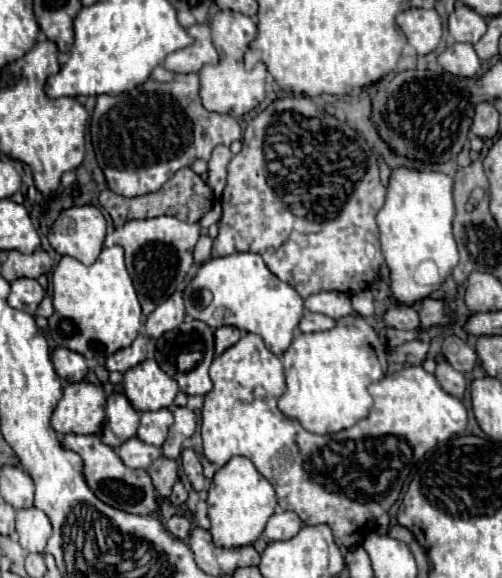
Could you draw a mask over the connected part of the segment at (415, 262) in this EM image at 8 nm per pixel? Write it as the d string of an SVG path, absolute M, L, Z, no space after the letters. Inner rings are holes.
M398 167L392 171L384 207L376 221L380 229L380 243L384 259L390 267L392 295L396 301L412 305L426 299L430 291L441 287L458 263L458 249L452 235L454 179L440 171L418 171Z

